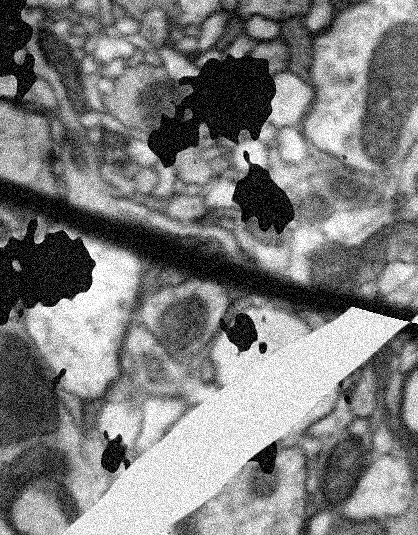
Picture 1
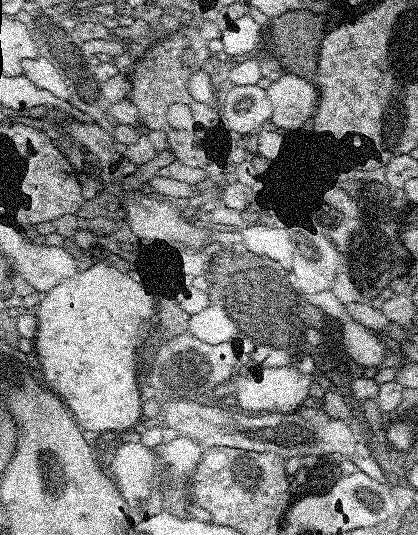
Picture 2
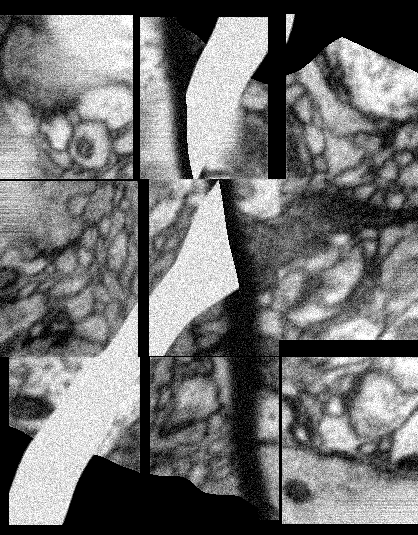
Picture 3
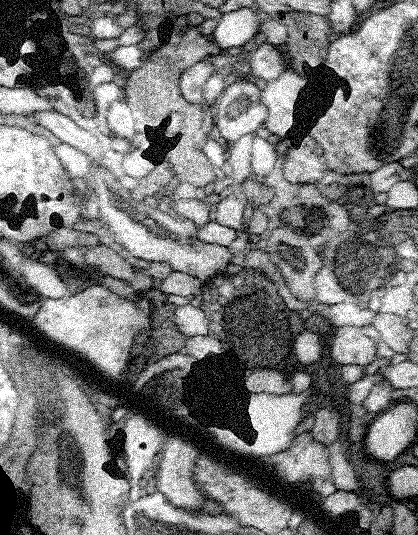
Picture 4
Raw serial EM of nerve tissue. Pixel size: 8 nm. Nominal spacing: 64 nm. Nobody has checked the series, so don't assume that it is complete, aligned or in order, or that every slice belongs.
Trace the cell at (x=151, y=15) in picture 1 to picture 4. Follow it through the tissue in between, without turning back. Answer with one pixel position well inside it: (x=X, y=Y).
(x=133, y=36)

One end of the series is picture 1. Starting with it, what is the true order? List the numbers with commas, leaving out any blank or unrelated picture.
1, 4, 2, 3

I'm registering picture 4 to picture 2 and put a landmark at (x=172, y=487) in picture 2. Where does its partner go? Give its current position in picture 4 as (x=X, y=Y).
(x=175, y=463)

